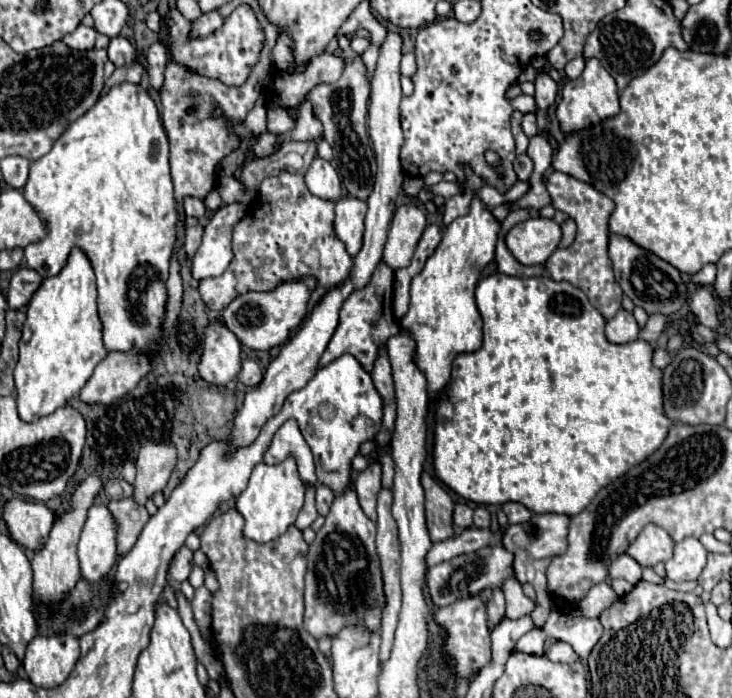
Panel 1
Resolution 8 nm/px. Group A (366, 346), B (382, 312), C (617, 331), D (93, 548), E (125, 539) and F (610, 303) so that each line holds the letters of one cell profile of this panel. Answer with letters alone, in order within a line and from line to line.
A B
C
D
E
F

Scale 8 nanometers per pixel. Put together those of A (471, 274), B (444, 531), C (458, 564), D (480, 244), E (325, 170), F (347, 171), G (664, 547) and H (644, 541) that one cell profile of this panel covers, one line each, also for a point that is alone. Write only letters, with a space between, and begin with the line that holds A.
A D
B
C
E
F
G H

